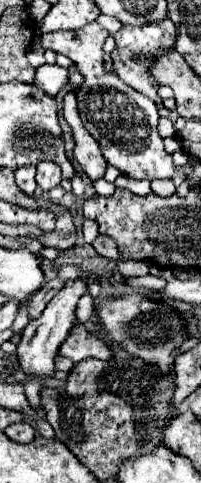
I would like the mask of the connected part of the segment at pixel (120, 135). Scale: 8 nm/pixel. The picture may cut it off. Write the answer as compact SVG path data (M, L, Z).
M95 24L83 26L79 30L59 30L41 34L41 46L49 46L51 50L65 54L73 60L73 64L79 68L79 72L85 76L85 82L79 86L77 102L79 112L85 128L99 140L103 148L103 156L109 160L111 166L119 168L123 174L129 174L133 178L171 178L175 174L175 164L172 156L169 156L163 148L163 140L157 132L157 104L149 100L147 96L139 94L131 86L125 86L123 80L117 74L107 74L103 70L103 44L107 40L109 32Z

